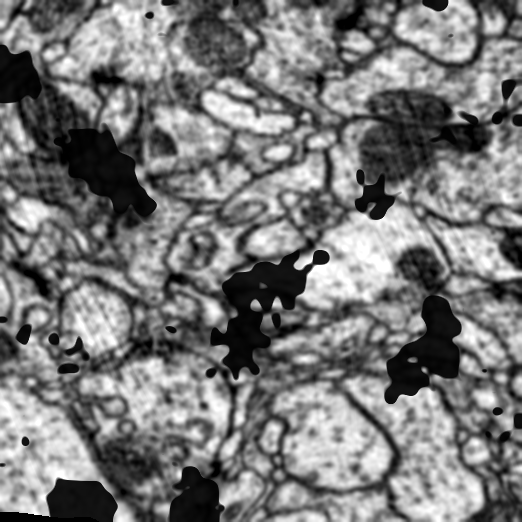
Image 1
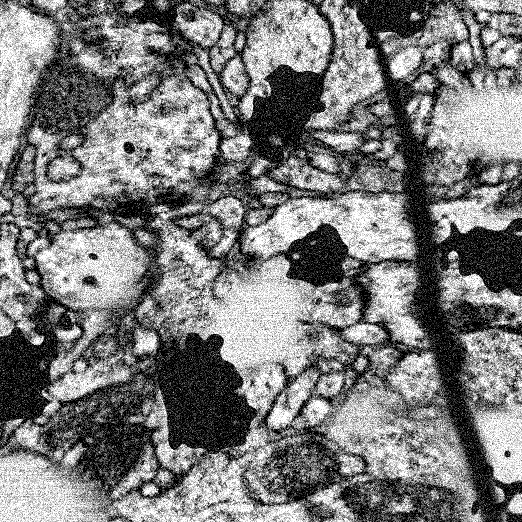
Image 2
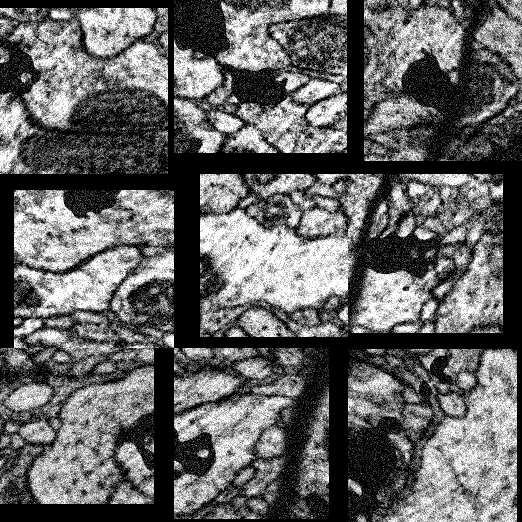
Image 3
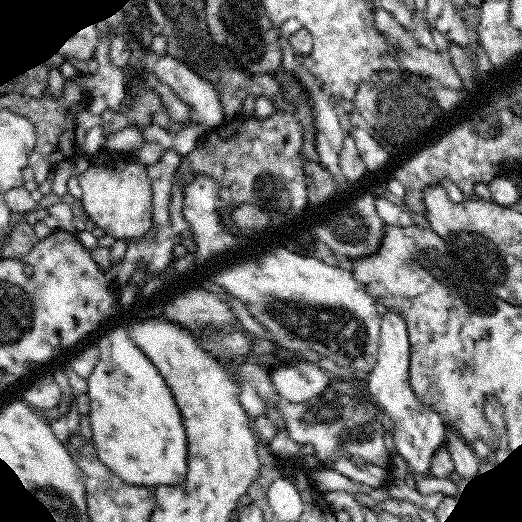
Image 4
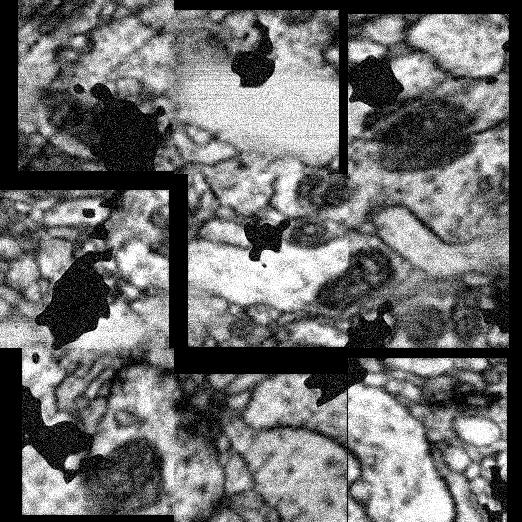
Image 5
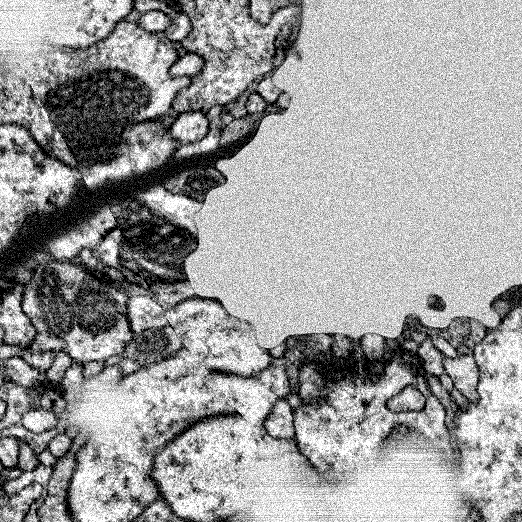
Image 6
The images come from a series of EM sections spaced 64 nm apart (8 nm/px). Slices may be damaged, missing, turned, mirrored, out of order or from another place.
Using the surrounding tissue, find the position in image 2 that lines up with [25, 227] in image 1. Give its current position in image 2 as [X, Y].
[63, 375]

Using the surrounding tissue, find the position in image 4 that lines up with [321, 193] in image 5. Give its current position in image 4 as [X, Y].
[343, 223]

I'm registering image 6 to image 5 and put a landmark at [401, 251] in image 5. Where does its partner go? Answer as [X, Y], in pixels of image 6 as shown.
[102, 234]

